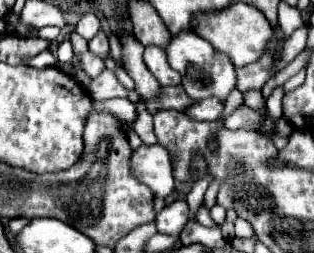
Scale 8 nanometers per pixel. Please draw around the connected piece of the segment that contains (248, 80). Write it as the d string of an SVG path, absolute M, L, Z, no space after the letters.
M273 30L271 44L267 44L260 59L244 67L237 67L236 86L243 93L247 90L262 90L265 83L273 76L273 52L277 46L277 30Z

